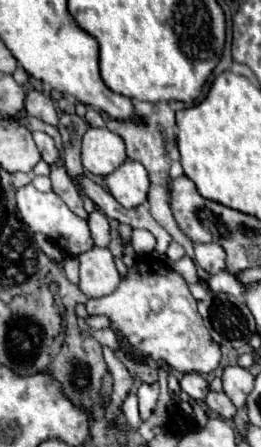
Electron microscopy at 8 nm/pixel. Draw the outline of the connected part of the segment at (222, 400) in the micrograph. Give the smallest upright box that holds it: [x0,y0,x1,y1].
[206,392,236,420]

